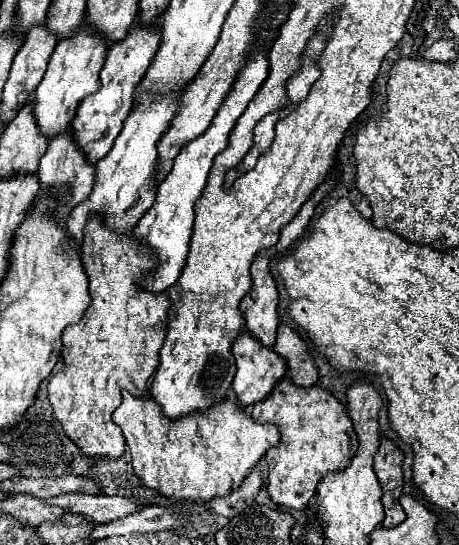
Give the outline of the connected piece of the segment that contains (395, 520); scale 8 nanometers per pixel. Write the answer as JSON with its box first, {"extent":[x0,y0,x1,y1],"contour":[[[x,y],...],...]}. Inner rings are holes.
{"extent":[375,438,405,528],"contour":[[[383,438],[383,444],[379,444],[379,450],[375,454],[375,474],[383,488],[383,510],[385,510],[385,528],[393,528],[405,520],[405,512],[399,506],[399,496],[403,494],[403,452],[387,438]]]}

